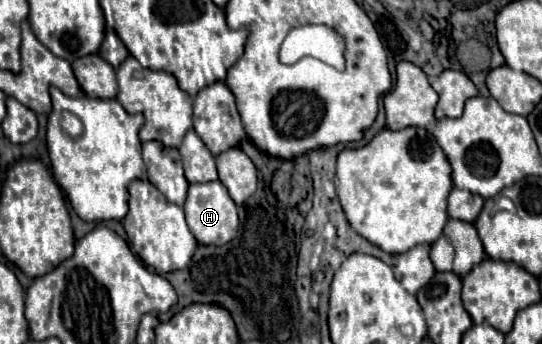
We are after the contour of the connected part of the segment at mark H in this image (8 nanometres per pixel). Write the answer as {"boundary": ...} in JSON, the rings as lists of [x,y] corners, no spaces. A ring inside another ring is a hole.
{"boundary":[[[219,180],[209,184],[191,184],[183,208],[185,208],[185,220],[189,224],[189,230],[193,232],[199,244],[223,246],[237,236],[237,228],[239,228],[237,206],[233,204],[227,188]]]}

